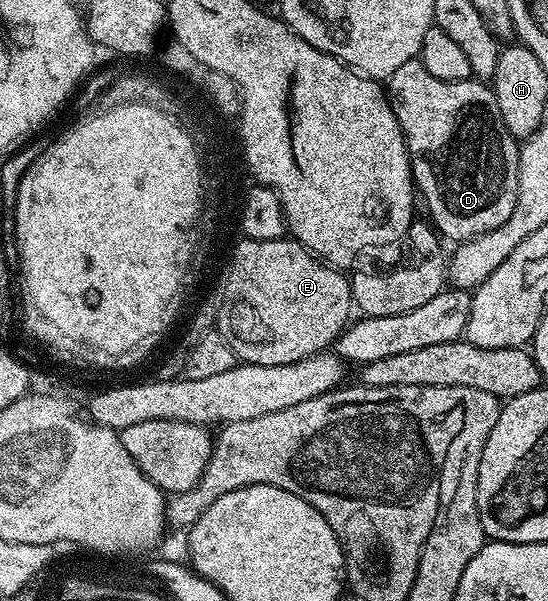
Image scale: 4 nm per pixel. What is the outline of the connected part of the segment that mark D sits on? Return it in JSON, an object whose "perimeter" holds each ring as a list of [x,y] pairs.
{"perimeter":[[[415,60],[392,72],[388,80],[388,97],[406,138],[410,173],[414,176],[417,193],[430,209],[428,218],[435,231],[443,239],[465,240],[500,228],[500,224],[512,216],[512,208],[516,208],[520,142],[508,132],[493,89],[482,80],[440,80],[426,70],[422,61]]]}

